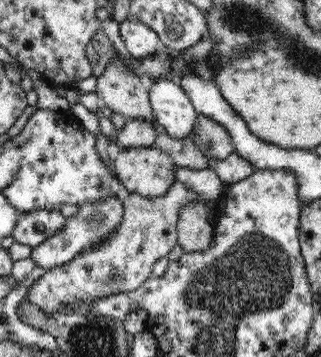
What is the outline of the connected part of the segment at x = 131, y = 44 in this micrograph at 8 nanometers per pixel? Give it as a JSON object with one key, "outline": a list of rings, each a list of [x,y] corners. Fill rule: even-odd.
{"outline":[[[125,20],[120,23],[120,35],[125,50],[135,59],[145,59],[153,56],[162,48],[157,33],[147,25],[137,20]]]}

